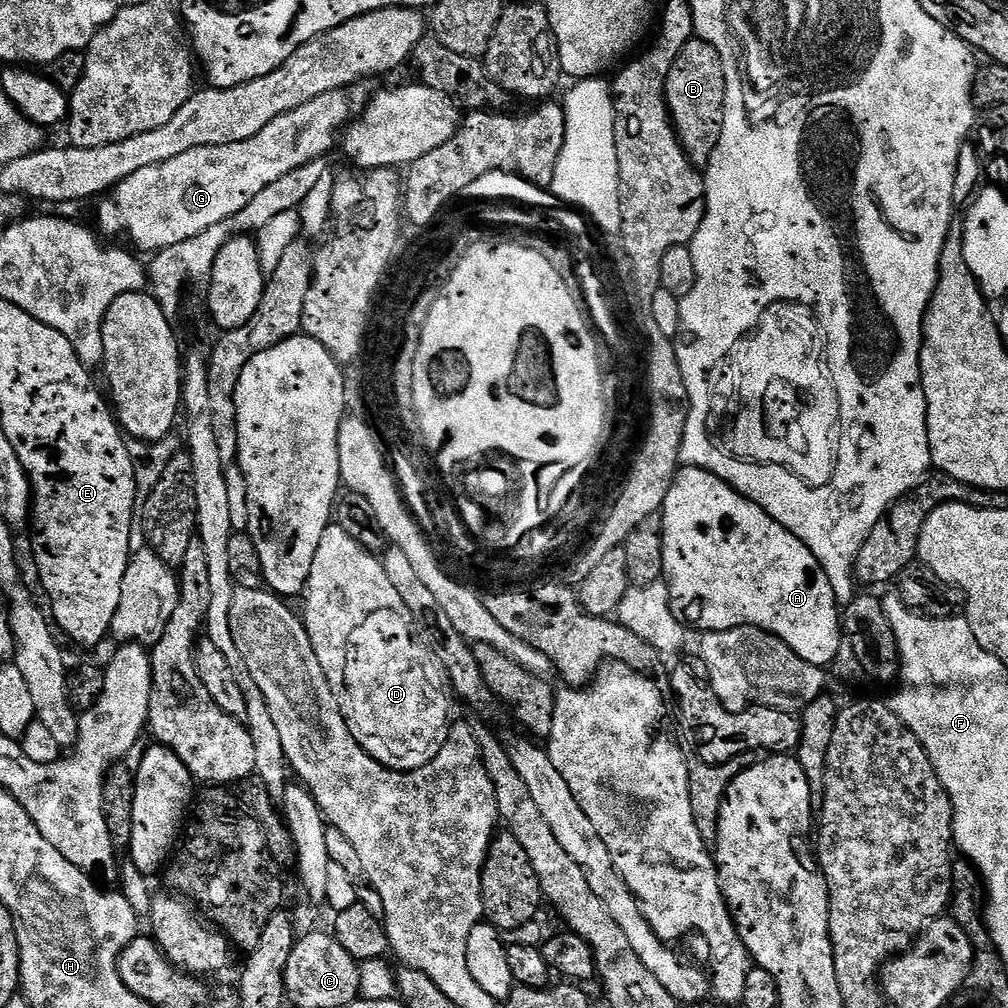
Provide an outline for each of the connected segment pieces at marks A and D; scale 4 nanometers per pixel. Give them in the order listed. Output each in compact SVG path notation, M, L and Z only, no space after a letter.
M681 467L672 480L670 490L666 494L666 502L662 509L664 517L664 575L663 579L670 590L672 607L676 609L685 625L697 628L697 633L717 632L718 630L734 630L738 626L754 626L782 638L798 658L806 658L814 666L827 669L835 665L836 655L842 643L842 608L836 599L834 590L830 586L830 578L826 578L826 570L814 558L814 554L805 546L797 536L786 526L774 522L766 510L759 508L754 501L748 500L742 493L734 491L722 476L715 476L701 468Z
M333 522L329 524L328 529L322 534L318 554L314 554L314 566L310 566L306 595L303 600L304 612L302 611L302 619L306 630L310 634L314 654L318 654L318 662L322 662L322 670L326 670L330 690L334 690L334 698L338 698L338 706L342 710L342 718L346 718L346 726L350 730L350 734L354 734L356 741L378 763L387 768L393 768L396 772L413 772L422 766L426 766L434 758L438 758L442 746L446 746L448 735L454 723L454 717L452 717L452 700L454 701L452 679L448 676L446 666L442 666L442 662L434 655L431 647L423 639L420 641L412 633L412 628L414 629L412 615L406 606L406 602L402 602L398 590L394 590L394 585L390 582L390 578L386 578L383 559L375 552L367 552L340 523Z

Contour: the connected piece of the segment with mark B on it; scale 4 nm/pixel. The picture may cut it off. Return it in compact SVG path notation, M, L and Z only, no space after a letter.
M694 38L682 46L682 54L672 64L670 74L666 78L666 98L668 99L668 113L672 116L672 125L676 127L676 135L680 137L680 143L684 145L684 153L691 158L697 166L707 165L714 150L720 147L722 138L722 126L726 102L726 74L722 66L722 58L718 50L710 42Z

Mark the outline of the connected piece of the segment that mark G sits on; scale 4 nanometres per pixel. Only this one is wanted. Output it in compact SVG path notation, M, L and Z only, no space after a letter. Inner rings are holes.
M357 82L345 88L330 90L330 94L322 94L314 98L314 102L306 102L306 106L298 106L298 110L290 110L274 118L270 126L258 130L258 134L246 142L230 142L226 146L198 146L194 150L186 150L186 154L178 154L178 158L170 158L154 166L142 166L142 170L130 174L130 178L117 184L99 201L100 209L96 212L96 220L101 228L99 231L105 237L120 236L125 232L141 248L139 251L147 254L158 253L163 248L194 238L210 226L244 210L271 183L307 163L325 159L335 144L337 147L348 125L368 107L368 86L367 83Z

